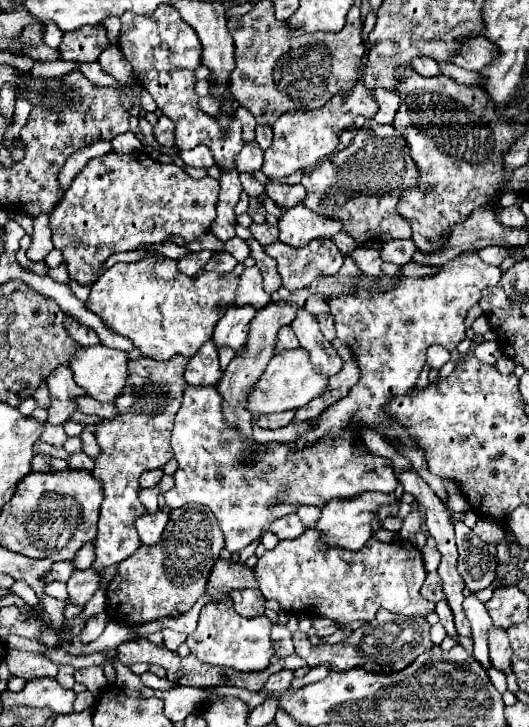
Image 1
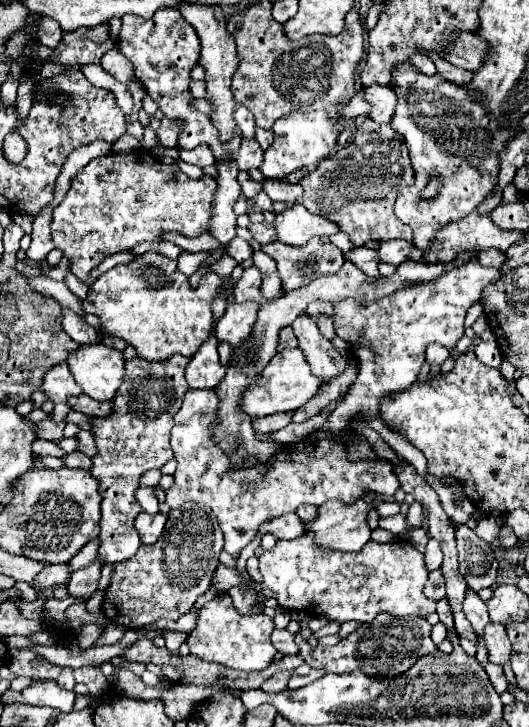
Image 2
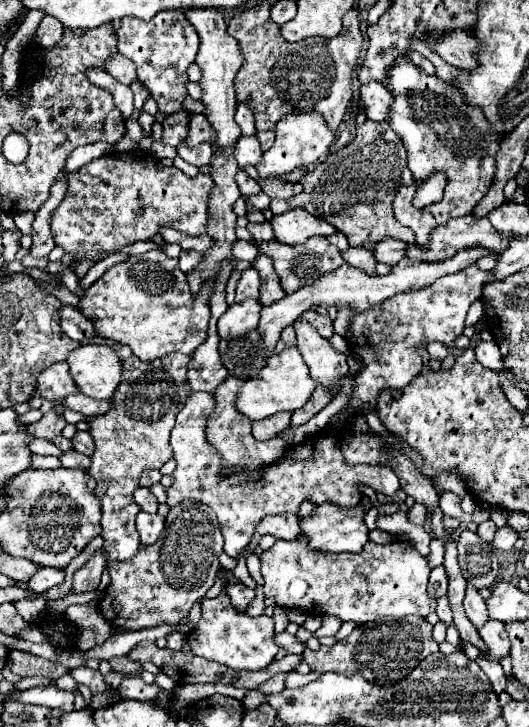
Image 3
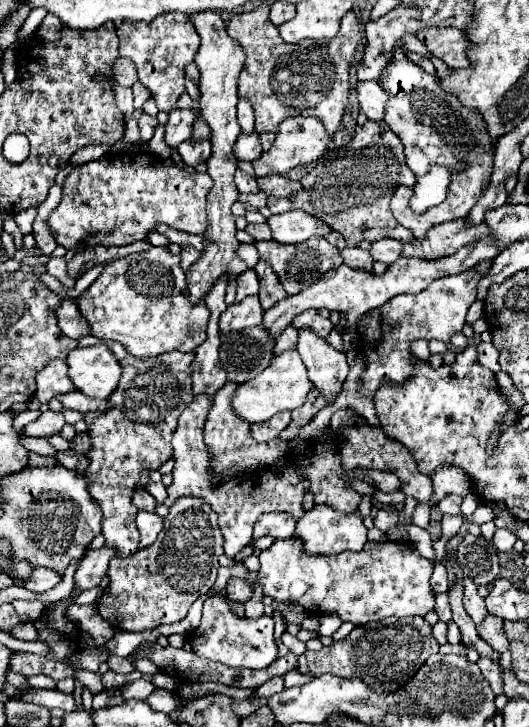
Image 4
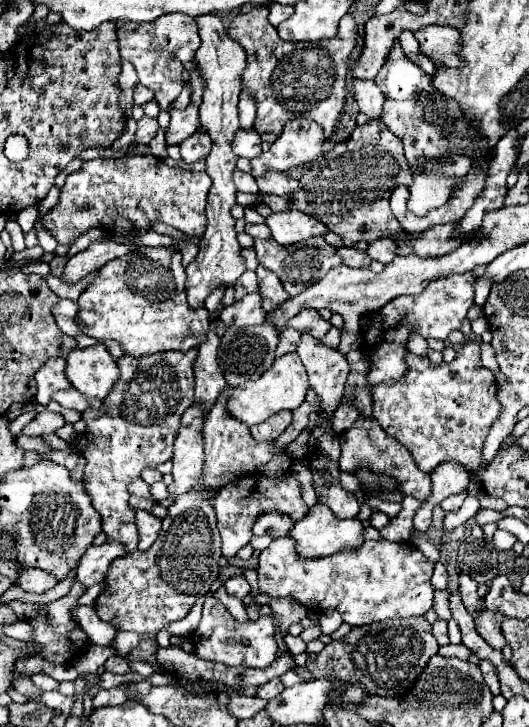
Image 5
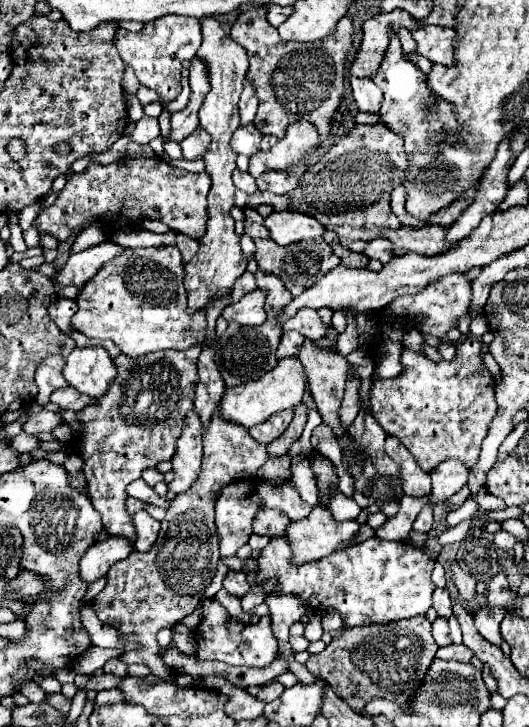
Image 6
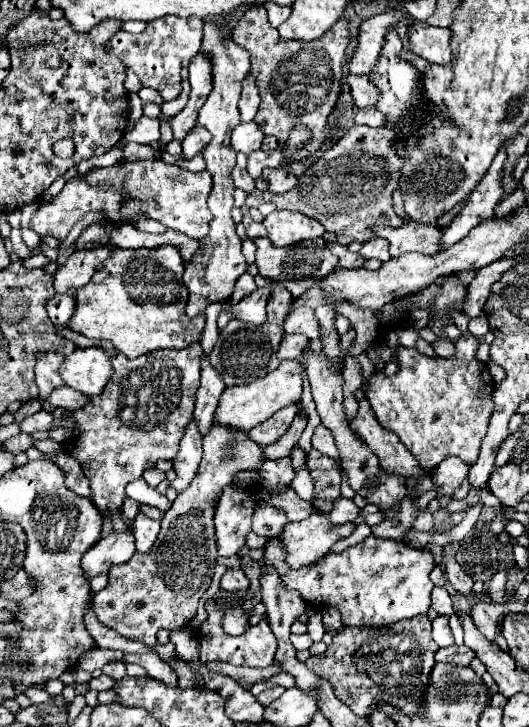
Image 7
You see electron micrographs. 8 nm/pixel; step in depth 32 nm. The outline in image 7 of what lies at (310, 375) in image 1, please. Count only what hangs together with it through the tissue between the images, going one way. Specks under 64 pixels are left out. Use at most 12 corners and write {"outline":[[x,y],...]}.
{"outline":[[302,366],[280,368],[220,396],[216,422],[248,432],[298,404]]}

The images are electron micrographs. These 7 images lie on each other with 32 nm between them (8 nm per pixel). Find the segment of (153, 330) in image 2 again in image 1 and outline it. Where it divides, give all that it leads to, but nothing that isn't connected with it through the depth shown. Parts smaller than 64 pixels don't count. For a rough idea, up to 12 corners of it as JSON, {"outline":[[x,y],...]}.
{"outline":[[118,262],[84,306],[148,358],[192,358],[236,304],[234,272]]}

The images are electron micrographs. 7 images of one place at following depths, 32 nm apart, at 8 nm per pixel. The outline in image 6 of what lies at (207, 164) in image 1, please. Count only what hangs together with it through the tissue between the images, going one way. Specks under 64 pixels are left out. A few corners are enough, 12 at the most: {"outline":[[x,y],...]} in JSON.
{"outline":[[202,128],[180,142],[186,160],[198,160],[210,148]]}

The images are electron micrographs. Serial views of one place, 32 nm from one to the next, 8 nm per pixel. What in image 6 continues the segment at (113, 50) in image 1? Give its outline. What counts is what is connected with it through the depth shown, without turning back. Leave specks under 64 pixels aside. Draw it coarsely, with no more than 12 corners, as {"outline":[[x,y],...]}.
{"outline":[[130,66],[124,68],[122,88],[136,92],[140,82]]}

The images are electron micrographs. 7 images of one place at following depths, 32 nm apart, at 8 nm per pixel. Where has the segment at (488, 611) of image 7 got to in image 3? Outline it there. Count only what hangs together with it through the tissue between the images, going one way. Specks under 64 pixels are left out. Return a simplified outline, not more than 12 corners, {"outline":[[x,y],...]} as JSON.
{"outline":[[496,620],[480,630],[488,644],[488,660],[500,662],[510,654],[504,624]]}

